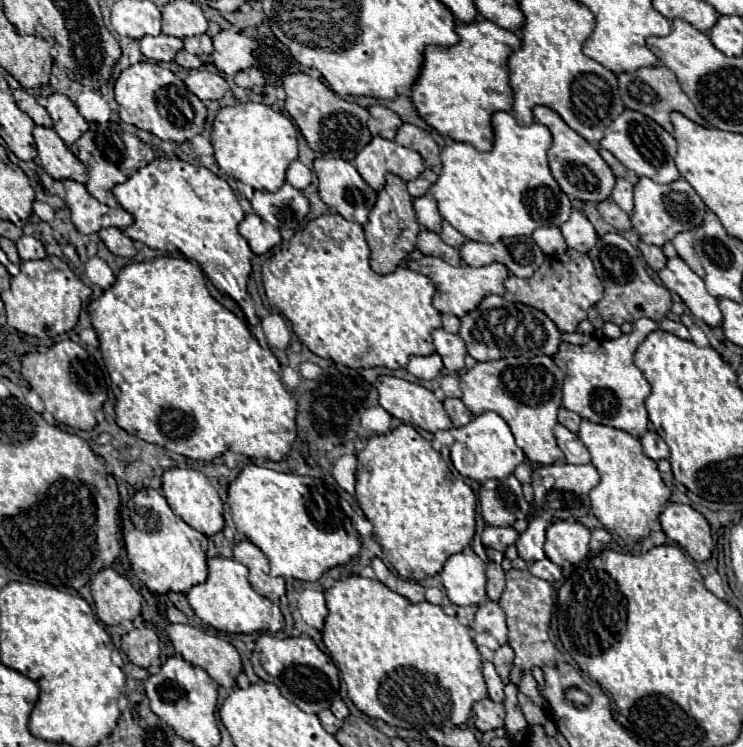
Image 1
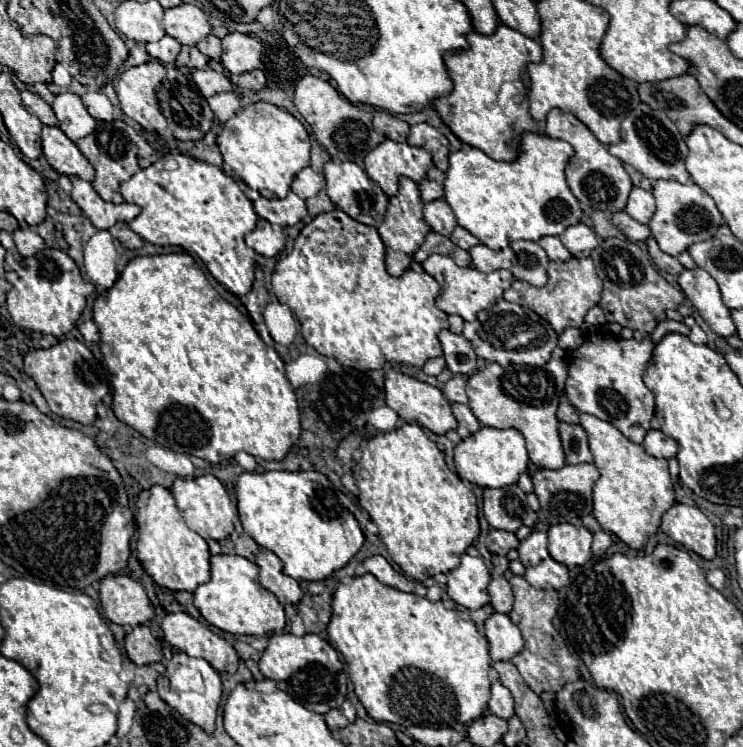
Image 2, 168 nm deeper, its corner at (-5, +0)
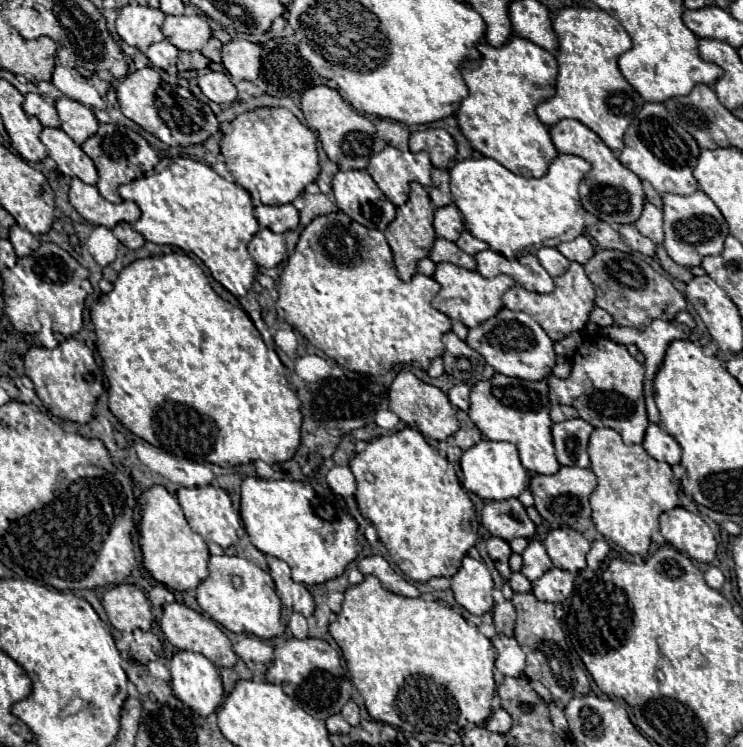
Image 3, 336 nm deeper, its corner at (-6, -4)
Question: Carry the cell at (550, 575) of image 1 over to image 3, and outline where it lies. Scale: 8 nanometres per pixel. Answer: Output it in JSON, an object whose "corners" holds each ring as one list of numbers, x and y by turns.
{"corners":[[552,568,534,584,534,596,542,602,564,602,574,590,574,574,568,570]]}

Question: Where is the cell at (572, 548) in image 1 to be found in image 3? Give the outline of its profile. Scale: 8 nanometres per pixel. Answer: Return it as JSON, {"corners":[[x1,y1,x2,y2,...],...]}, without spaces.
{"corners":[[556,528,548,532,544,546,556,568,564,568,573,573,586,568,586,554,590,550,590,542,580,532,572,528]]}

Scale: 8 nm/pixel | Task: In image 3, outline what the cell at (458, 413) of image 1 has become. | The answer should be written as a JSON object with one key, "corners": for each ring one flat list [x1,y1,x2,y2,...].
{"corners":[[458,410,458,422,460,422,460,430,454,434,454,440,456,440,458,448,468,450,468,448,472,448,474,444,478,444,482,440,480,430,474,426,474,422,470,420,470,416,466,412]]}

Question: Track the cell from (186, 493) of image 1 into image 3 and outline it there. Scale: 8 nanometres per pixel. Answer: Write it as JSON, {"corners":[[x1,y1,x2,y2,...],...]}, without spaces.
{"corners":[[204,486,204,488,178,488,178,502,184,510,184,516,194,532,198,532,206,542,214,542,222,548,234,546,238,540,240,516,232,508,228,494,218,486]]}

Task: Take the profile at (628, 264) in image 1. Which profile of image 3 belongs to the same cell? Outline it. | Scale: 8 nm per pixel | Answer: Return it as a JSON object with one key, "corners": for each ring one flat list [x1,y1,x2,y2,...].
{"corners":[[598,250,592,260,586,262,586,276,596,288,596,306,608,310,614,316,614,324,618,326,632,326,632,328,646,328,652,320,672,320,680,310,686,310,686,298,674,288,674,284,658,274,638,252,618,252,618,250]]}

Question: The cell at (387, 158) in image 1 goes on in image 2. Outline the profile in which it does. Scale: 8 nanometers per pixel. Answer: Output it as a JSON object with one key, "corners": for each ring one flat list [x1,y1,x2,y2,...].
{"corners":[[383,140,365,156,365,172,369,178,383,188,387,196,397,192,401,176,415,182,423,180,427,170,433,166,431,154,423,148,401,144,395,140]]}

